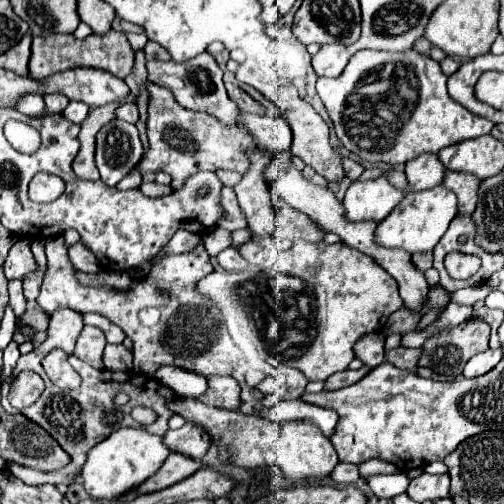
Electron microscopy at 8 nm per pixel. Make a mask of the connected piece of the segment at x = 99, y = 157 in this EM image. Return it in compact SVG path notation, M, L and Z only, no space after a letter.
M111 120L99 130L95 162L101 172L101 180L107 186L115 186L123 176L127 176L141 156L143 144L135 124Z

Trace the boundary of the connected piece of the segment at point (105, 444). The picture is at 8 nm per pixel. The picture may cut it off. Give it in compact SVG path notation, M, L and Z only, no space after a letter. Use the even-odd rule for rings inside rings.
M143 428L115 430L109 438L105 438L95 448L91 448L87 462L83 466L83 472L81 472L83 488L87 490L91 498L113 500L133 488L139 488L149 476L153 476L161 468L169 452L171 450L165 446L161 436L149 434Z

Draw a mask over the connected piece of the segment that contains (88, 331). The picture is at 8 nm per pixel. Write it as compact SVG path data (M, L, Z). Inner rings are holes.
M85 326L83 328L83 342L77 342L75 356L79 356L83 362L91 364L93 368L101 370L103 366L103 348L105 348L105 336L99 328Z

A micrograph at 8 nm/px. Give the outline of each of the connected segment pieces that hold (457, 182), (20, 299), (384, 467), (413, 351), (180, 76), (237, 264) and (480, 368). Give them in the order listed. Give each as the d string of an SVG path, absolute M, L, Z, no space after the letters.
M447 172L443 186L451 188L451 192L455 192L459 214L471 216L475 210L475 204L477 204L479 180L475 180L475 176L467 176L463 172Z
M9 280L9 298L11 298L11 308L17 316L17 324L19 324L19 318L23 318L25 314L25 296L23 296L23 288L21 288L21 280Z
M373 458L373 460L367 460L367 462L359 462L357 464L359 468L359 476L361 478L369 478L369 476L375 476L375 474L385 474L385 472L399 472L395 464L391 462L385 462L385 460L379 460L379 458Z
M399 346L395 350L385 352L385 360L391 362L393 366L397 366L397 368L403 368L403 370L409 370L409 372L417 374L421 354L423 354L421 348L403 348L403 346Z
M201 52L199 56L187 60L187 62L161 62L161 60L149 60L147 62L147 72L149 72L149 80L153 84L159 84L167 90L173 92L175 100L183 106L183 108L189 108L189 110L203 110L203 112L209 112L213 116L217 116L221 122L229 124L229 126L235 126L235 120L239 116L239 110L237 106L231 102L231 98L227 96L225 92L225 86L223 86L223 72L219 68L219 64L215 62L215 58L209 54L209 52Z
M229 246L229 248L225 248L223 252L219 252L217 254L217 262L225 268L225 270L247 270L247 262L239 256L239 252L233 248L233 246Z
M491 348L485 350L485 352L475 354L475 356L465 364L463 376L465 376L465 378L477 378L477 376L489 372L489 370L501 360L501 356L503 356L501 350L491 350Z

